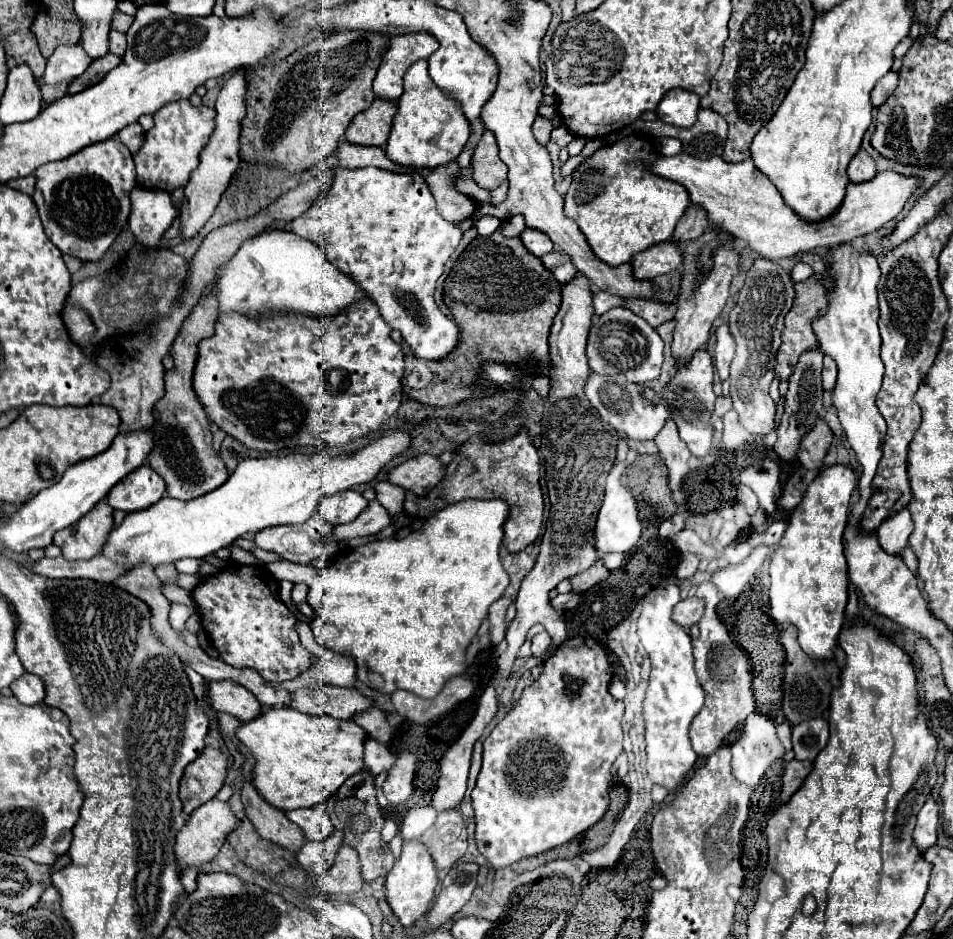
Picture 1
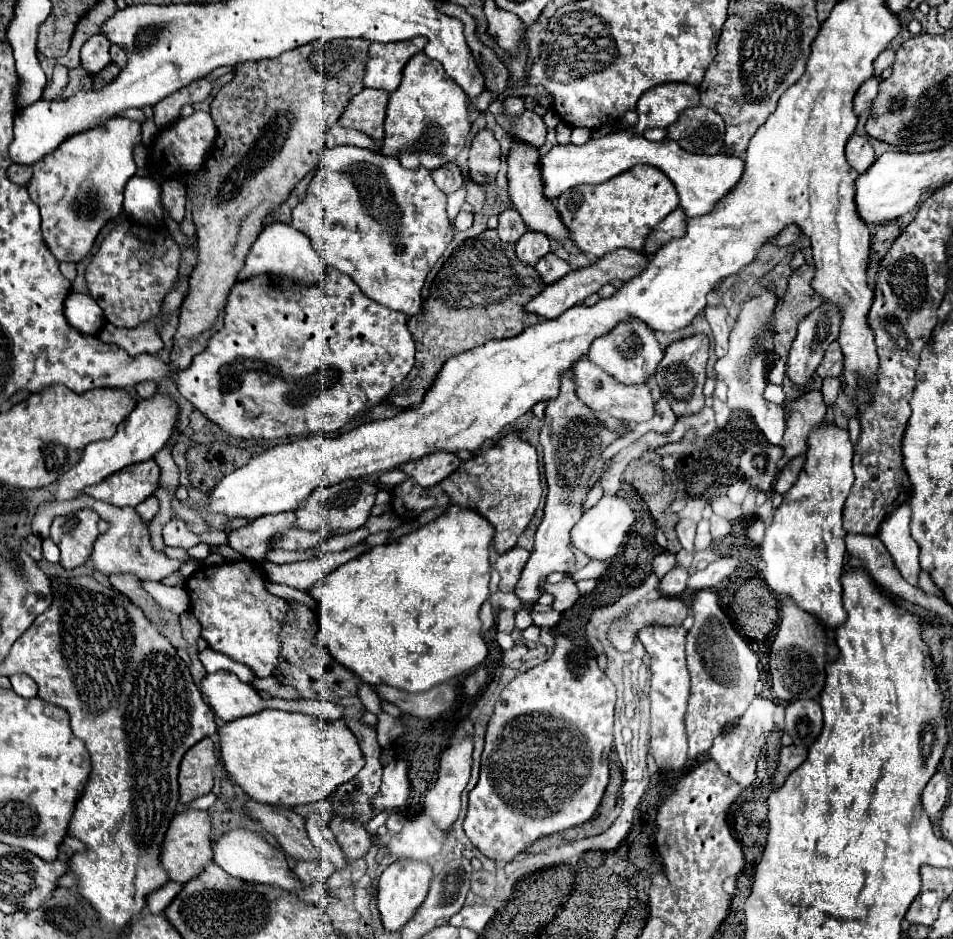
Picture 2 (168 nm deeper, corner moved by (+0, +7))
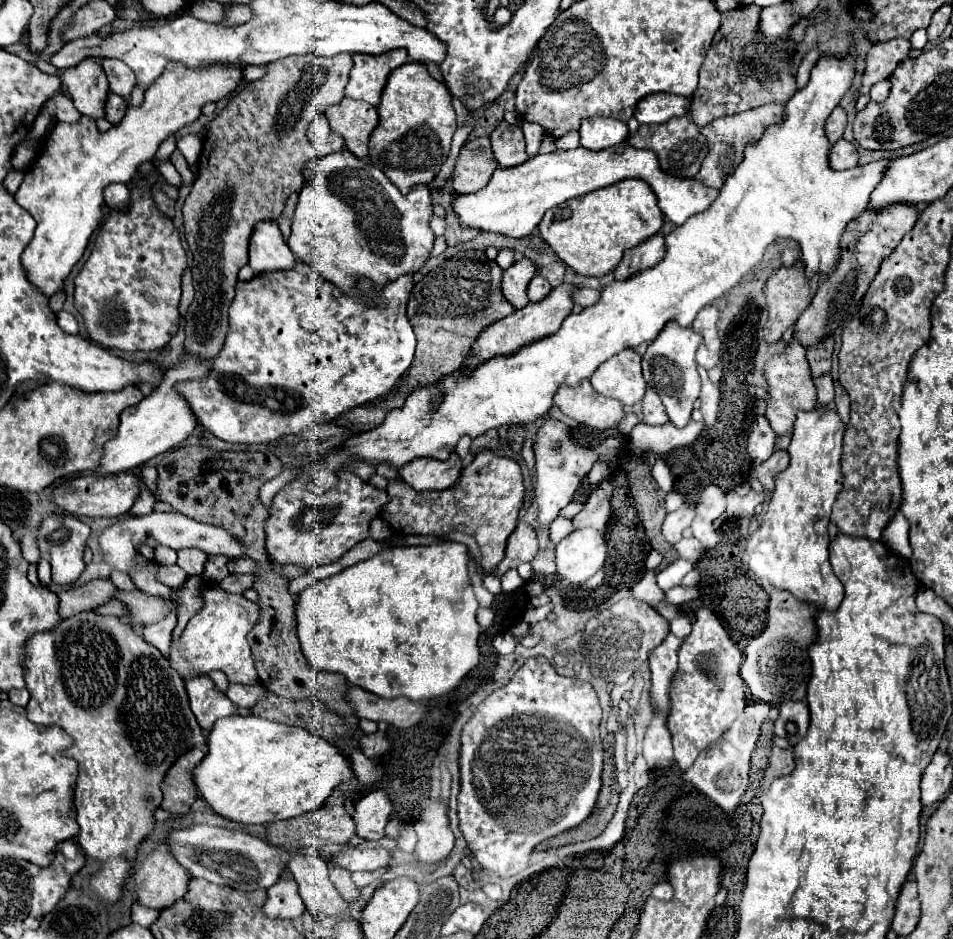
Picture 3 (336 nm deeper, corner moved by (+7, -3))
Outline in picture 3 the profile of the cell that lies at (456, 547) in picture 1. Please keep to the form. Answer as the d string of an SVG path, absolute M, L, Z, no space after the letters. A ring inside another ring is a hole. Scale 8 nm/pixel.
M442 541L442 543L432 543L432 545L412 545L412 547L394 547L394 549L386 549L366 561L360 561L332 577L326 577L322 581L316 581L314 585L310 585L308 589L304 589L298 595L296 601L296 617L298 617L298 639L302 643L302 651L308 657L308 661L320 669L320 671L330 671L330 673L340 673L348 679L350 685L362 687L378 697L384 699L396 699L396 697L408 697L412 701L422 701L422 699L436 699L442 697L450 691L454 691L460 681L478 665L478 635L480 635L480 627L476 623L476 609L478 609L478 601L476 595L472 591L470 585L470 577L468 577L468 563L470 563L470 555L468 555L468 547L464 543L456 543L456 541Z

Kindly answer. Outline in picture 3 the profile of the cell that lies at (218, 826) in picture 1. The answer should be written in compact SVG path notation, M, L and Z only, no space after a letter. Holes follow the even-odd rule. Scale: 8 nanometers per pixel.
M160 843L148 853L134 871L134 891L138 903L152 909L166 909L182 899L188 889L190 875L174 859L168 843Z

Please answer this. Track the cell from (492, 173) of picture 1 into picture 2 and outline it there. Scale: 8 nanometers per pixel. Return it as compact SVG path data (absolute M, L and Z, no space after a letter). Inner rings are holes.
M489 129L475 135L469 149L469 177L475 183L491 183L501 167L501 147Z

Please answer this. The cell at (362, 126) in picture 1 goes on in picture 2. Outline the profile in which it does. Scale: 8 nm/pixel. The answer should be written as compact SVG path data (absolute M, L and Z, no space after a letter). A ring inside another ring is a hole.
M363 89L357 93L351 103L345 105L339 125L357 129L375 141L383 139L383 121L385 121L385 109L387 109L387 91L379 89Z

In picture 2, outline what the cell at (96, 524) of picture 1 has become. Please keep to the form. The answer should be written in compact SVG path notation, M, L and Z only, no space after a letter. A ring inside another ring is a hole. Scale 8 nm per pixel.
M81 509L71 515L57 517L51 525L51 539L61 551L59 565L67 571L85 565L93 551L99 515L91 509Z

